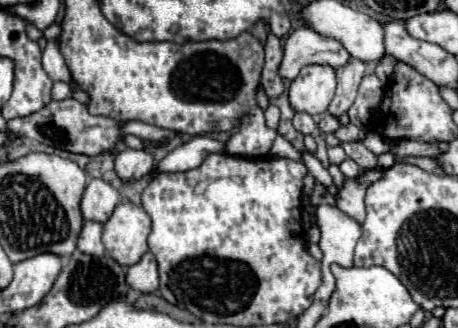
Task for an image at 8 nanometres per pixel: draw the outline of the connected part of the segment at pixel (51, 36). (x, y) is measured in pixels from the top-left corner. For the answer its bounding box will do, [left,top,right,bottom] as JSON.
[43,24,71,84]

